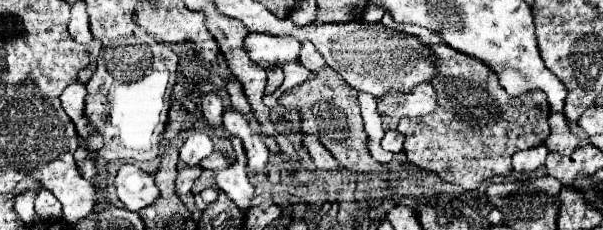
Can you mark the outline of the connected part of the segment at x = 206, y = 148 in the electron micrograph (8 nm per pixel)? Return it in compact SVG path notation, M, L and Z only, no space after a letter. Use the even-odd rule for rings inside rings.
M194 129L194 131L190 131L188 139L180 147L180 161L184 161L186 165L192 167L192 165L198 165L200 159L208 157L212 151L214 151L212 139L206 133L202 133L200 129Z

